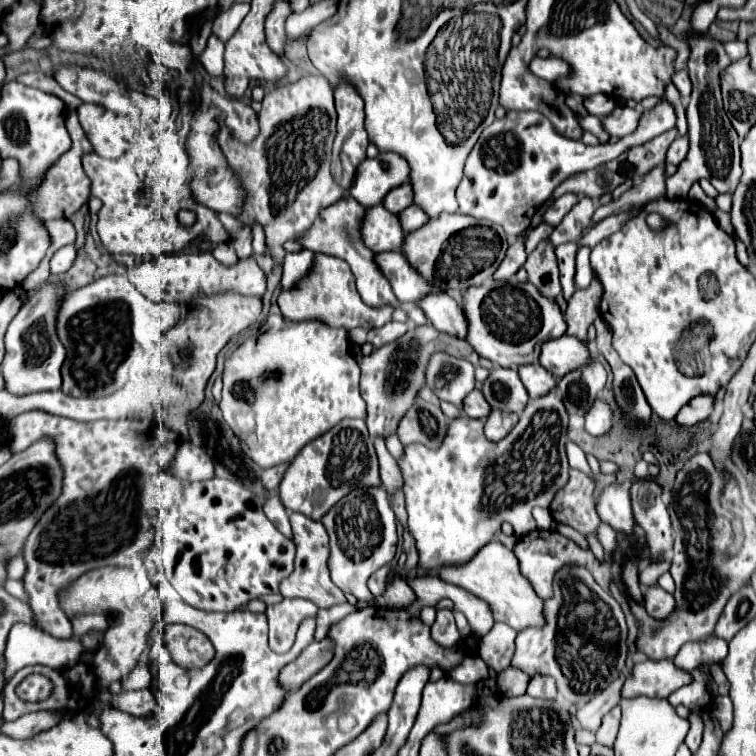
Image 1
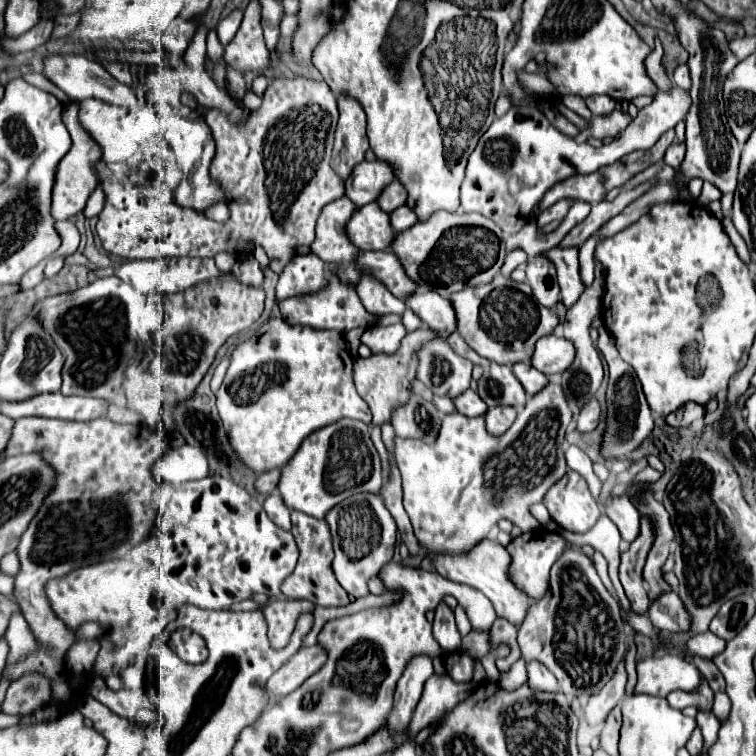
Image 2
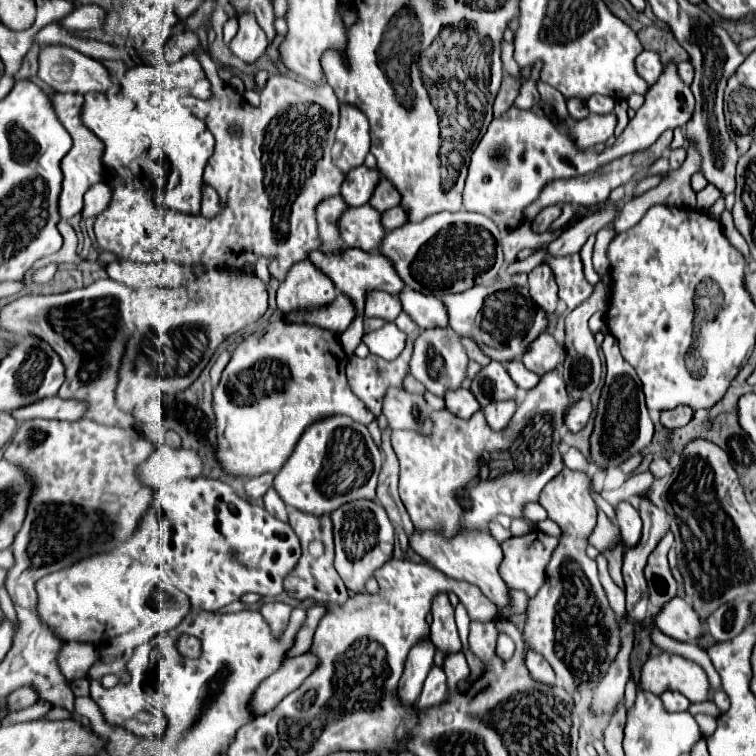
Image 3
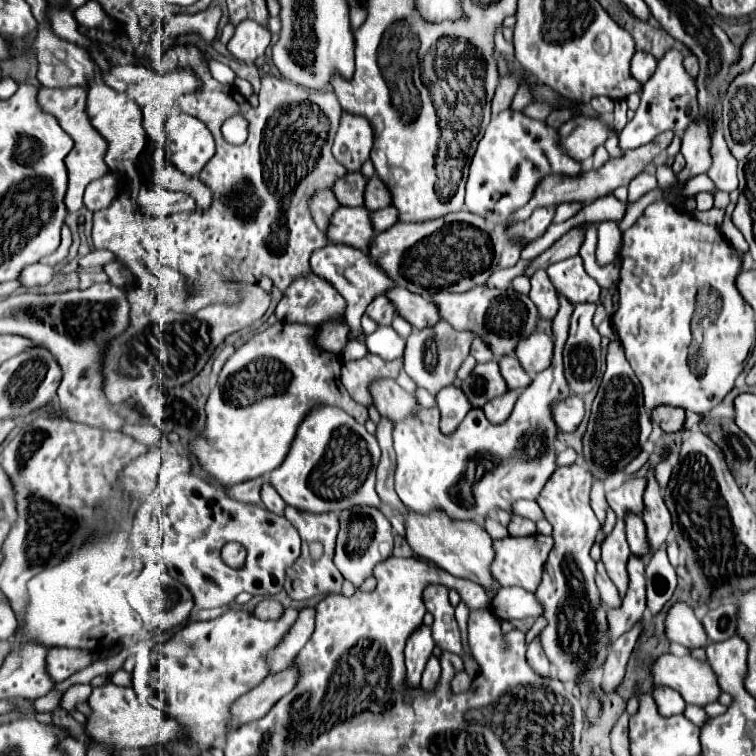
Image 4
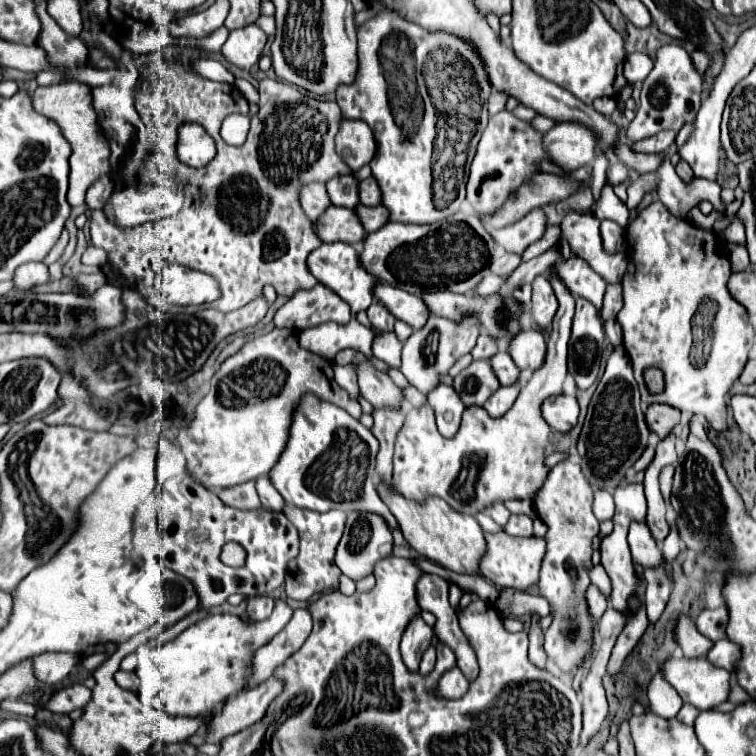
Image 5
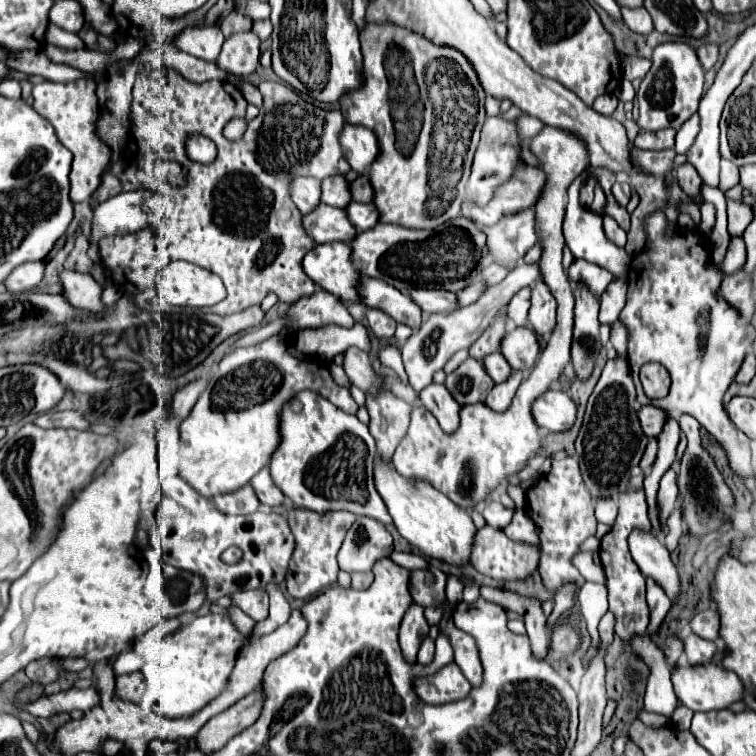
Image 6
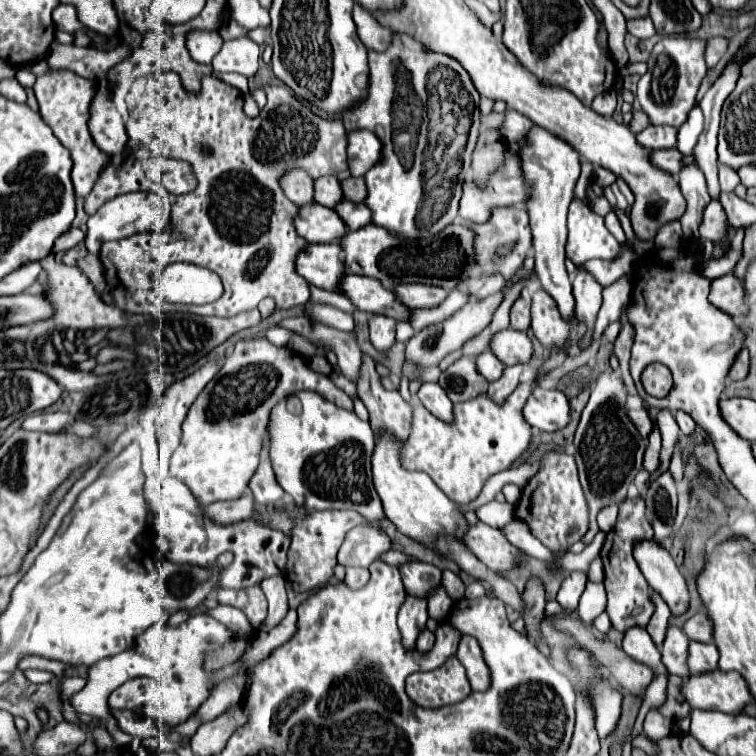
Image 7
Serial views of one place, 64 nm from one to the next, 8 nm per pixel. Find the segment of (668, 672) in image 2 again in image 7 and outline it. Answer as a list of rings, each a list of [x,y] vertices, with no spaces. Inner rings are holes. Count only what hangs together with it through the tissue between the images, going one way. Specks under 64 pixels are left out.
[[[722,670],[706,672],[704,676],[688,676],[688,680],[682,680],[680,692],[692,710],[718,710],[726,714],[740,714],[752,700],[744,678],[738,672]]]

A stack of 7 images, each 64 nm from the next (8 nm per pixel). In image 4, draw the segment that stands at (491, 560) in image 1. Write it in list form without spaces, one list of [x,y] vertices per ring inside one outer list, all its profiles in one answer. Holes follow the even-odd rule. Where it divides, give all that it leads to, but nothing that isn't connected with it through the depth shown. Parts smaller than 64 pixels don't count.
[[[408,512],[406,542],[420,558],[436,564],[438,568],[450,572],[456,578],[466,578],[480,584],[482,588],[490,590],[494,596],[498,594],[500,584],[496,584],[496,578],[490,572],[494,560],[494,544],[490,534],[482,526],[466,520],[452,522],[444,512],[432,512],[430,516],[418,516],[414,512]]]

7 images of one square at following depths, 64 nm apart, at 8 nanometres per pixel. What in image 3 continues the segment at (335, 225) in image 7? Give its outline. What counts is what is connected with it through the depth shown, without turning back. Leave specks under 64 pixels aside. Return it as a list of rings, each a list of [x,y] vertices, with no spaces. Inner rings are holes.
[[[370,204],[348,208],[340,218],[340,236],[350,248],[360,248],[366,252],[380,250],[380,240],[386,236],[380,224],[380,212],[376,212]]]

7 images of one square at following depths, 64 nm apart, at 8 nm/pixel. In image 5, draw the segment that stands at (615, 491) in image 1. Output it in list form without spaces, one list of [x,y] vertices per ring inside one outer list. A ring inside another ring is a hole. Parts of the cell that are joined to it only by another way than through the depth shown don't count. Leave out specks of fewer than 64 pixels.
[[[632,522],[630,532],[628,532],[628,544],[632,550],[632,560],[644,568],[656,568],[658,564],[664,562],[662,550],[652,538],[650,530],[646,524]]]

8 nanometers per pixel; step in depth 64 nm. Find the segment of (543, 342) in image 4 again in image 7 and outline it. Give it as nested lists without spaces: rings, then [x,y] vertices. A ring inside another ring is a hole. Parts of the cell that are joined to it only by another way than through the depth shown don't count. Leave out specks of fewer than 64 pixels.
[[[508,328],[498,332],[492,338],[490,350],[504,362],[504,364],[528,364],[532,358],[532,340],[526,332]]]

